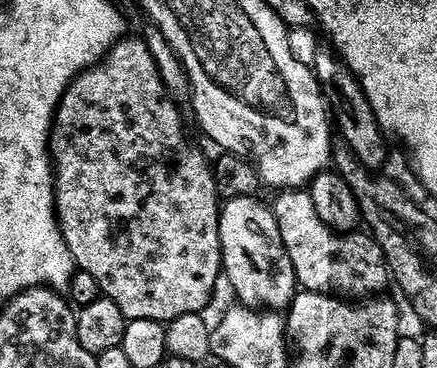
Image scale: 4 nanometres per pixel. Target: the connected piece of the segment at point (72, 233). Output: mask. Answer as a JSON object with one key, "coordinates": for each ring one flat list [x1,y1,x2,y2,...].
{"coordinates":[[124,35,107,50,105,56,83,69,67,84,59,106,55,108,55,118,51,120,51,137,47,148,51,150,51,167,55,183,55,218,59,220,59,230,69,247,69,255,78,268,89,271,97,279,102,296,113,299,121,307,121,315,128,321,133,319,153,319,169,322,177,315,203,313,211,301,211,292,215,284,221,281,223,260,221,259,221,239,219,238,219,211,221,194,215,187,215,175,212,162,187,138,187,129,183,126,183,117,179,114,176,98,165,87,157,69,157,63,149,51,142,36]]}

